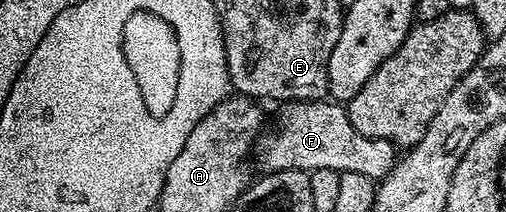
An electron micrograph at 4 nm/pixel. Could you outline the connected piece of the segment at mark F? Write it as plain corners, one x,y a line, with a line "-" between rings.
330,99
287,101
279,109
282,110
278,113
274,130
268,137
261,138
256,149
256,157
262,160
261,168
265,172
335,169
337,173
366,175
378,183
392,171
396,160
396,146
384,139
360,135
360,131
352,127
341,104

